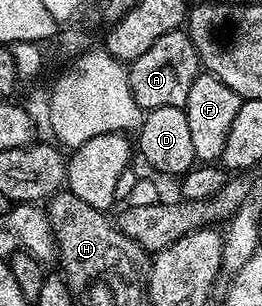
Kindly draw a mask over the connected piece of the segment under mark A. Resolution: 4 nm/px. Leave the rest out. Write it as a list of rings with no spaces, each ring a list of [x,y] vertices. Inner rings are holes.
[[[184,28],[172,29],[167,31],[167,35],[159,35],[155,39],[155,43],[145,45],[140,55],[132,58],[128,70],[131,95],[135,95],[135,103],[142,111],[148,111],[155,107],[179,107],[184,109],[187,103],[187,95],[191,95],[191,83],[195,83],[199,72],[197,51]]]

